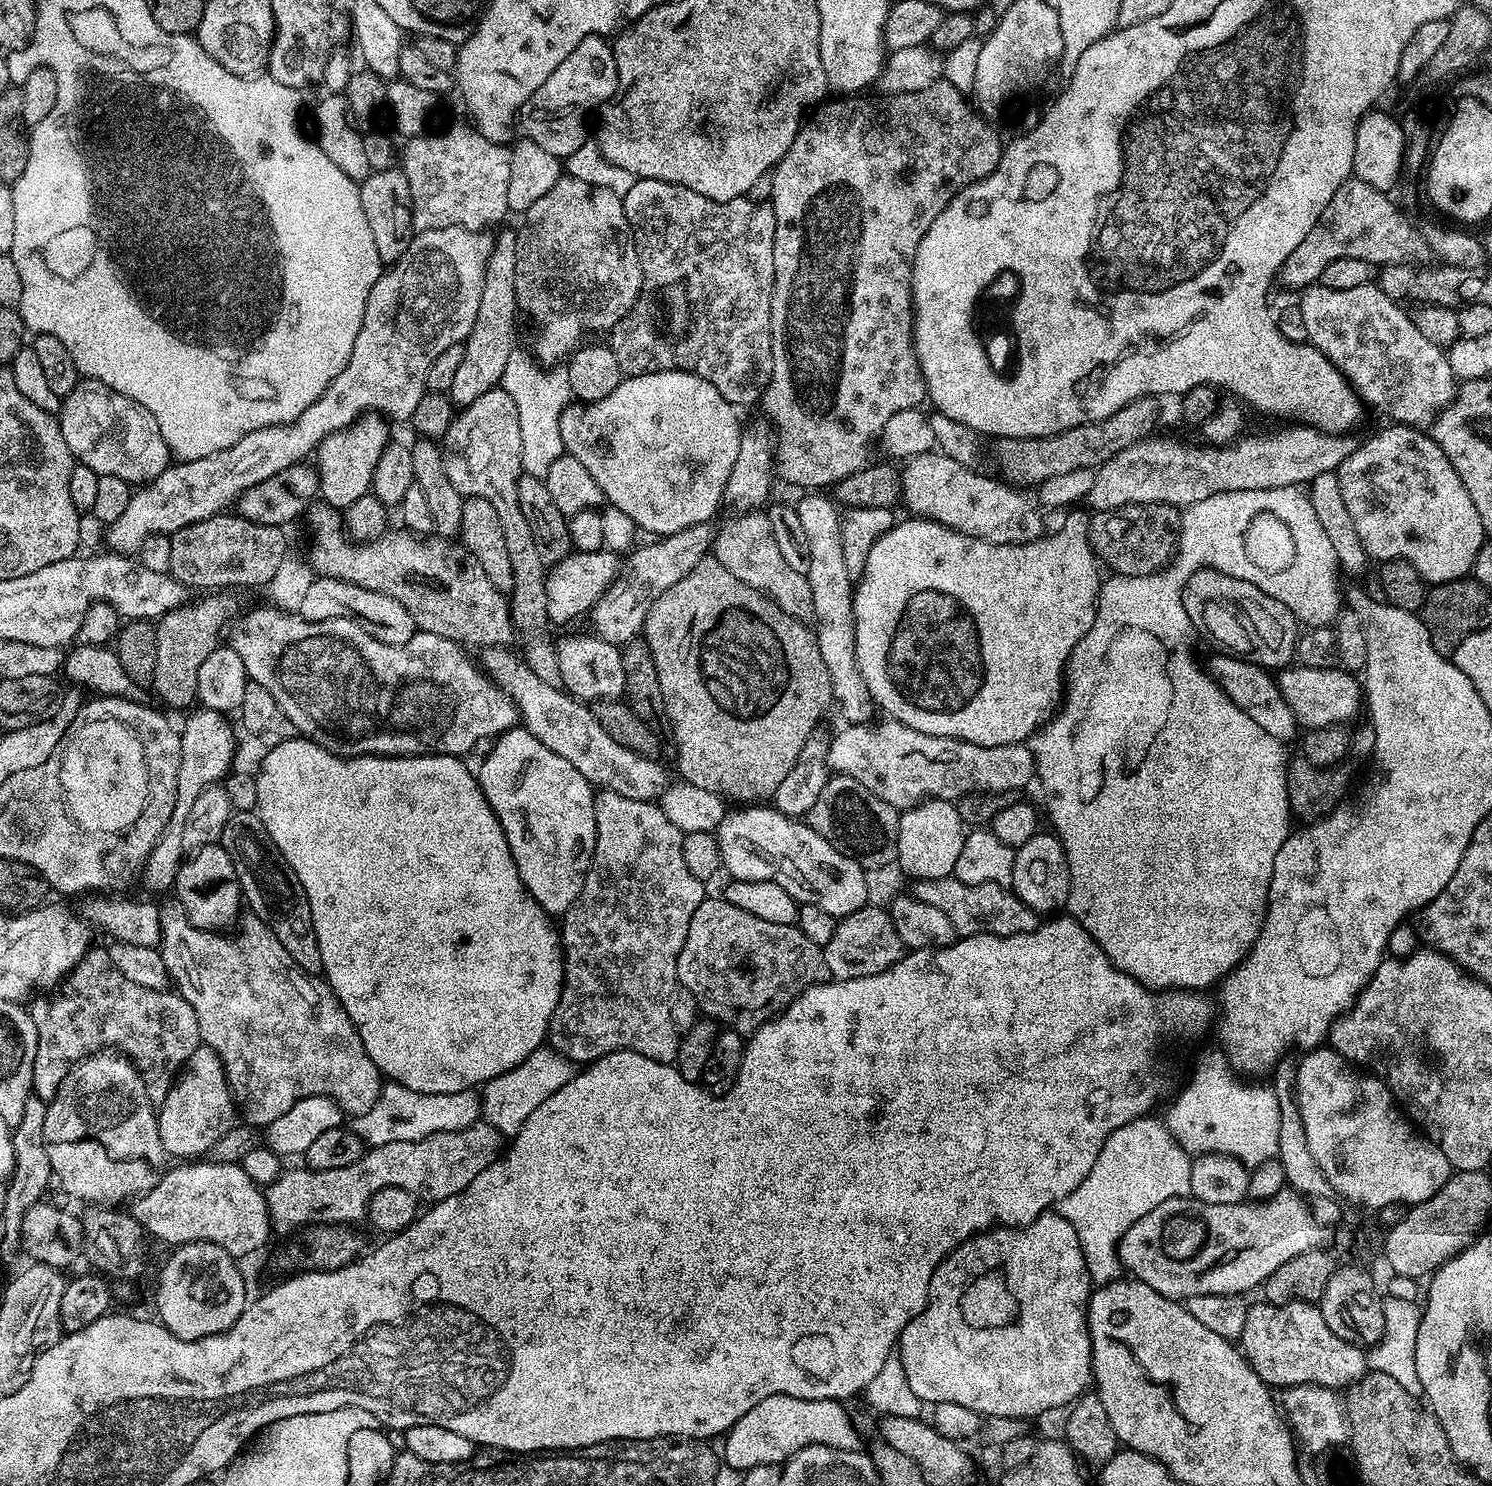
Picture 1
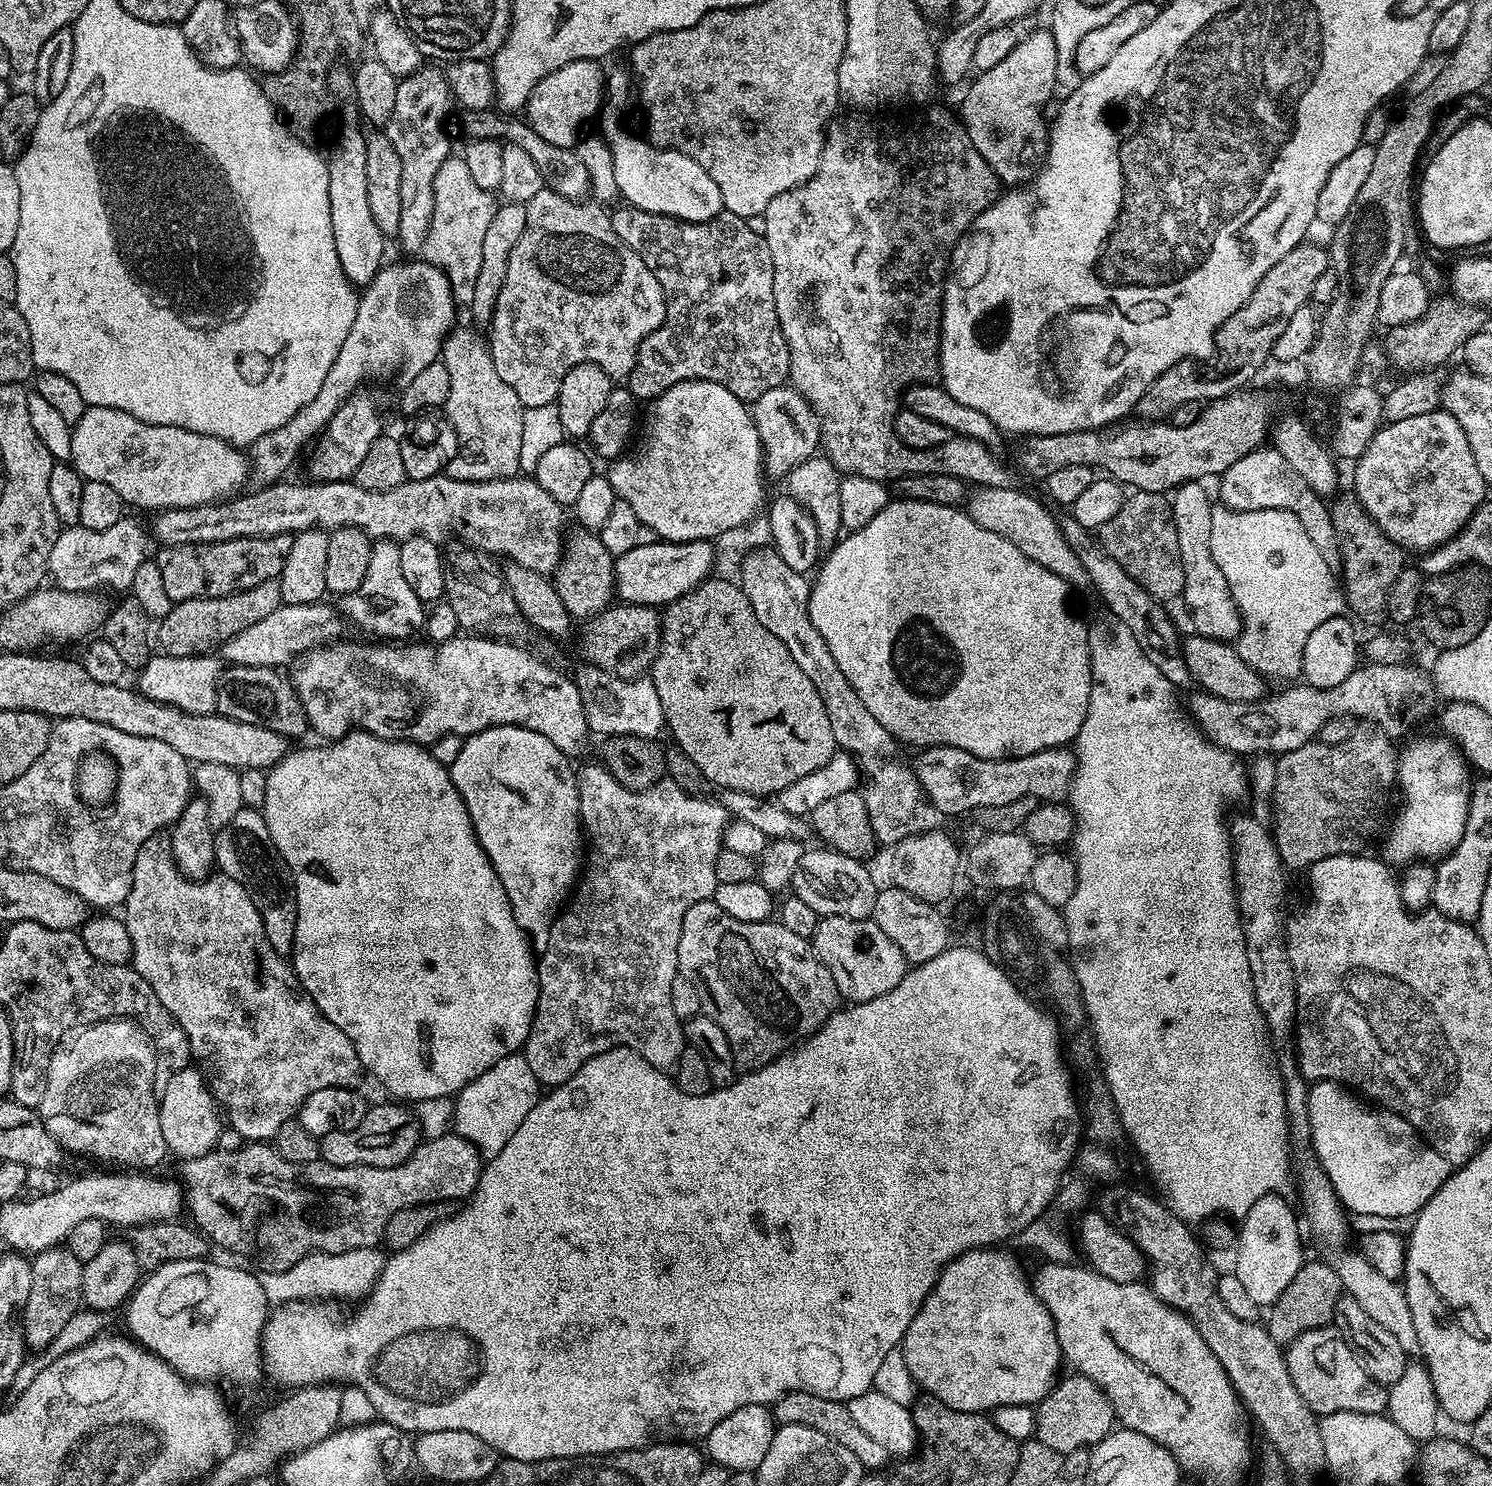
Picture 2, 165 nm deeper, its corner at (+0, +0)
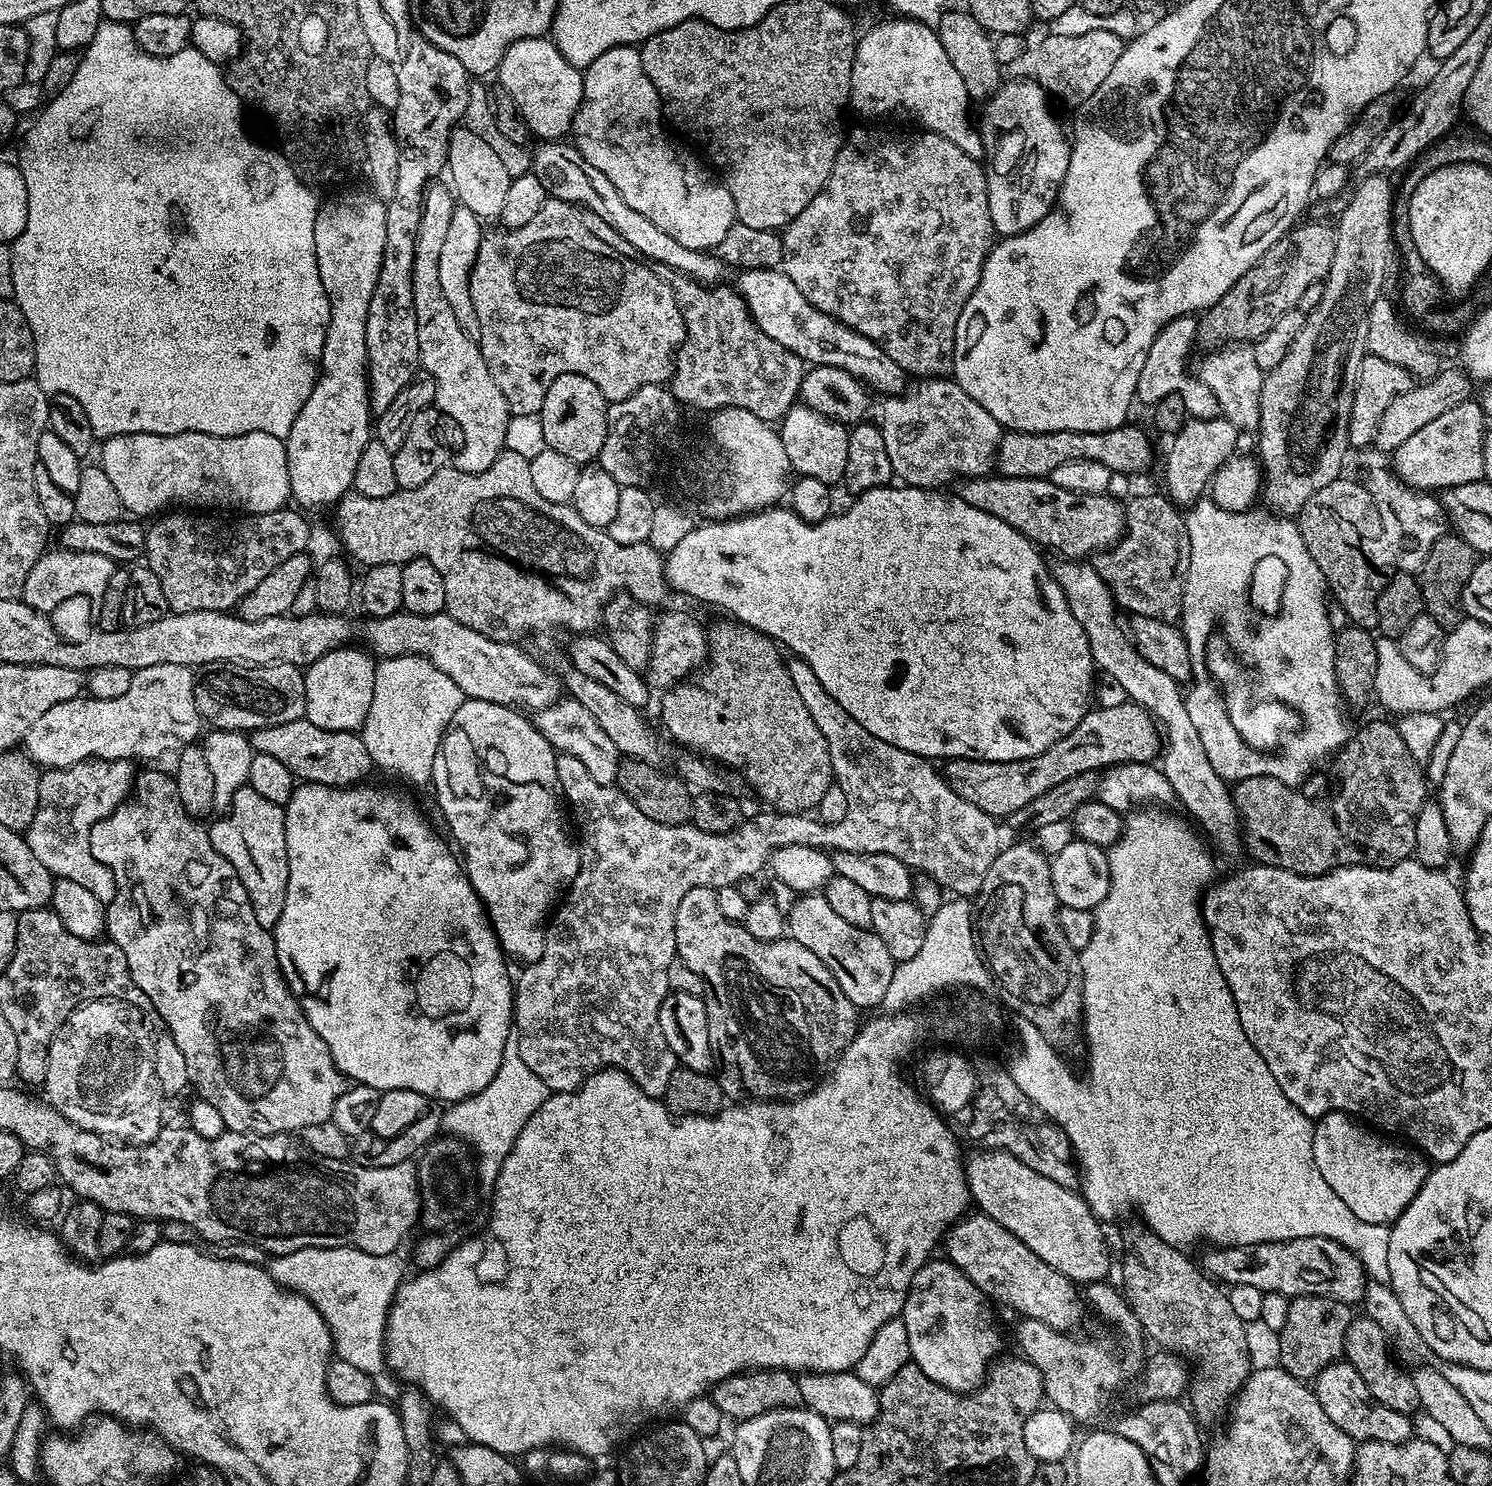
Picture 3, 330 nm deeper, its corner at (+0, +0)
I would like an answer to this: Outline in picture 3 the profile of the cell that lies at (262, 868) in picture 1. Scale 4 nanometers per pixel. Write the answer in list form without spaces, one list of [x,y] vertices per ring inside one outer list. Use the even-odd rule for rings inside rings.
[[[245,786],[234,794],[230,811],[216,819],[220,820],[214,821],[208,828],[214,850],[218,850],[230,866],[234,866],[242,886],[246,886],[250,906],[254,906],[254,918],[258,918],[263,928],[275,929],[278,918],[282,918],[282,908],[286,906],[288,885],[284,808],[262,798],[258,790]]]

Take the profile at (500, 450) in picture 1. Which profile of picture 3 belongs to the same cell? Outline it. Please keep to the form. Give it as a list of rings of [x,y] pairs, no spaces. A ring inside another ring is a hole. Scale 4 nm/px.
[[[434,182],[424,193],[422,222],[419,224],[419,238],[416,240],[416,254],[414,260],[414,310],[418,318],[418,350],[420,351],[420,366],[436,383],[436,399],[441,413],[448,416],[460,427],[464,435],[464,445],[460,453],[455,453],[454,466],[463,472],[481,472],[486,470],[505,451],[506,432],[510,411],[508,402],[498,382],[490,374],[486,366],[486,358],[480,353],[480,345],[454,318],[454,309],[450,302],[446,302],[446,294],[442,294],[442,282],[438,282],[438,257],[442,254],[443,239],[446,238],[447,227],[456,207],[453,191],[441,182]]]

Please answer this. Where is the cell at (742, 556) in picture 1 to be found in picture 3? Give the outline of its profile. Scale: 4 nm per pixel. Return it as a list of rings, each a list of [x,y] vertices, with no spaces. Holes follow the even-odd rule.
[[[792,658],[792,660],[787,661],[787,665],[790,678],[794,678],[794,686],[798,690],[798,694],[801,695],[802,702],[806,702],[806,710],[810,710],[810,716],[814,718],[818,730],[822,730],[822,734],[826,738],[828,749],[832,755],[833,773],[860,772],[860,780],[843,781],[842,787],[848,799],[848,809],[846,810],[846,818],[842,818],[842,822],[837,824],[822,824],[819,822],[811,824],[808,818],[804,818],[801,819],[804,821],[801,822],[800,828],[780,828],[781,817],[771,814],[772,816],[768,817],[758,817],[756,824],[741,823],[740,827],[734,832],[710,834],[691,822],[687,824],[654,822],[654,818],[646,818],[646,814],[642,814],[642,810],[638,810],[638,806],[634,806],[634,802],[630,802],[628,795],[620,791],[619,787],[594,782],[594,778],[590,778],[590,770],[586,770],[586,766],[582,766],[582,762],[578,762],[576,756],[571,756],[565,752],[557,755],[556,769],[558,770],[558,782],[560,783],[563,799],[569,809],[576,808],[576,820],[580,823],[580,836],[578,832],[580,869],[572,880],[562,903],[555,909],[554,915],[547,925],[544,933],[544,945],[542,946],[542,958],[538,958],[538,962],[527,965],[523,969],[524,973],[521,976],[517,975],[514,980],[514,1033],[518,1040],[518,1050],[521,1051],[522,1061],[526,1062],[530,1066],[530,1070],[545,1083],[549,1093],[572,1092],[574,1089],[579,1088],[585,1080],[589,1079],[592,1073],[599,1072],[602,1068],[620,1068],[647,1096],[663,1097],[666,1086],[670,1086],[670,1074],[674,1074],[678,1061],[674,1050],[668,1048],[666,1034],[662,1034],[660,1007],[670,991],[668,986],[670,962],[677,959],[676,939],[674,938],[674,914],[678,914],[678,902],[682,902],[682,898],[686,898],[686,894],[690,894],[690,890],[695,888],[719,890],[739,885],[741,883],[739,880],[754,875],[763,864],[765,867],[772,849],[781,848],[787,844],[809,844],[811,848],[831,850],[832,852],[890,854],[913,869],[919,870],[921,868],[922,871],[926,872],[924,874],[927,877],[940,885],[941,889],[948,892],[950,890],[952,892],[949,893],[960,898],[972,898],[980,891],[982,882],[986,878],[994,858],[1007,847],[1008,838],[1006,838],[1005,832],[996,825],[999,824],[997,817],[988,816],[982,810],[978,810],[978,806],[974,806],[974,802],[966,802],[966,798],[954,794],[954,790],[950,790],[948,781],[944,779],[943,775],[937,769],[936,772],[932,769],[933,761],[931,759],[902,750],[890,742],[882,742],[882,738],[874,738],[874,734],[870,734],[870,730],[866,730],[866,726],[858,726],[858,722],[854,722],[854,718],[850,718],[850,714],[846,714],[846,710],[842,710],[842,706],[838,706],[838,702],[834,702],[834,698],[830,698],[830,694],[826,694],[826,690],[820,685],[817,675],[814,674],[814,670],[810,670],[807,662],[799,658]]]

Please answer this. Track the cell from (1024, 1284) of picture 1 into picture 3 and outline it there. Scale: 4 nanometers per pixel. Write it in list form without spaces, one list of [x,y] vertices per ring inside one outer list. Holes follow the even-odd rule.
[[[933,1258],[923,1264],[918,1274],[914,1274],[902,1313],[906,1334],[910,1338],[911,1363],[917,1364],[922,1374],[938,1382],[938,1386],[952,1392],[976,1391],[989,1375],[988,1363],[992,1360],[992,1344],[1000,1340],[995,1326],[992,1325],[991,1306],[993,1307],[984,1291],[974,1282],[970,1282],[968,1275],[958,1270],[958,1266],[954,1266],[951,1260]]]

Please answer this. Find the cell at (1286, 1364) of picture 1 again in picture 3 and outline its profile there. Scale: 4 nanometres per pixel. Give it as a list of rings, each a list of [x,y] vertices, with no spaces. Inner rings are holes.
[[[1341,1358],[1335,1363],[1327,1364],[1315,1378],[1314,1391],[1322,1410],[1326,1410],[1326,1418],[1338,1426],[1353,1441],[1377,1440],[1391,1444],[1404,1444],[1413,1439],[1414,1424],[1405,1413],[1390,1410],[1382,1406],[1370,1394],[1366,1382],[1354,1370],[1354,1366]]]

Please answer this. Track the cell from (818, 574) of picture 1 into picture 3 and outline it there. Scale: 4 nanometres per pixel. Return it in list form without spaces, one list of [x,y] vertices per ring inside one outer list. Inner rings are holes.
[[[803,402],[792,405],[784,419],[779,421],[778,431],[791,471],[796,476],[809,476],[836,486],[844,479],[849,429],[839,420],[824,416],[818,410],[808,408]]]

